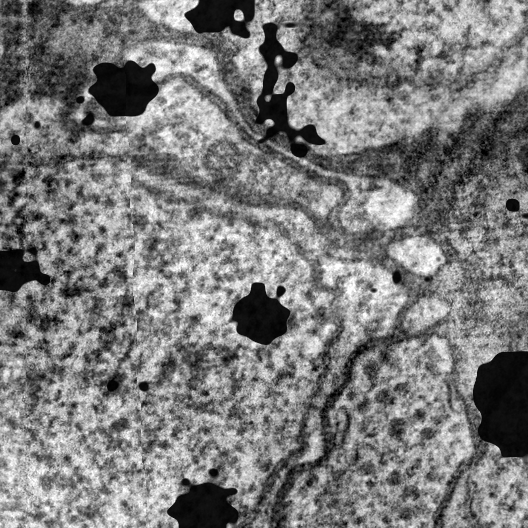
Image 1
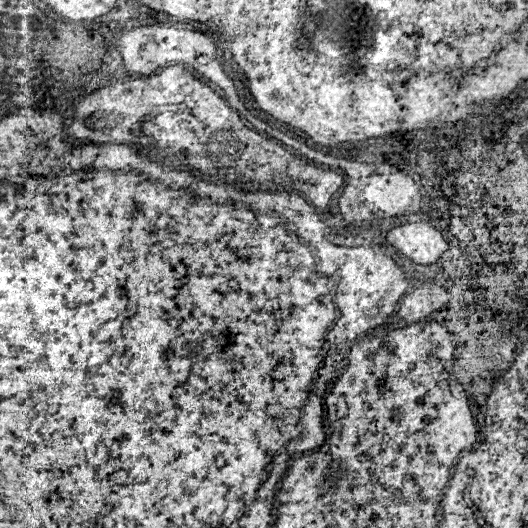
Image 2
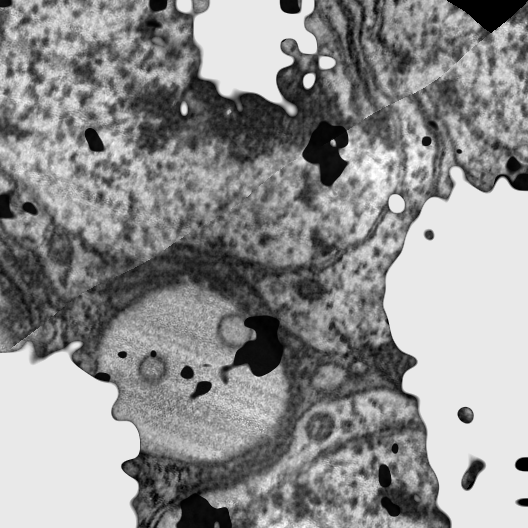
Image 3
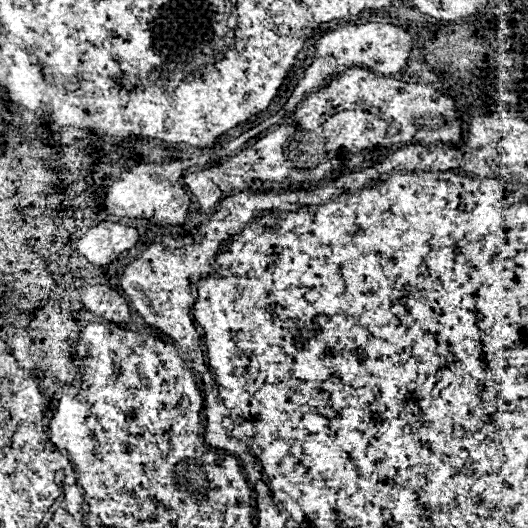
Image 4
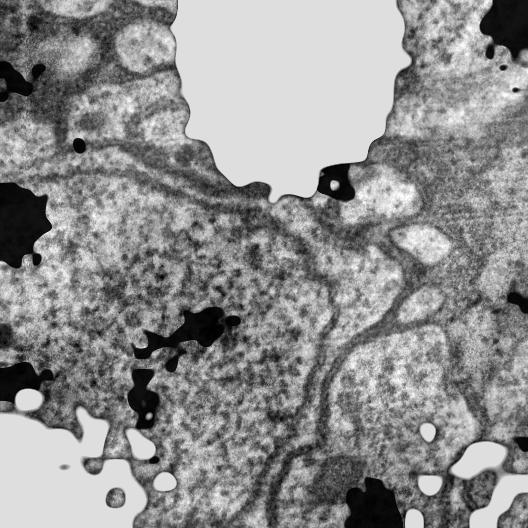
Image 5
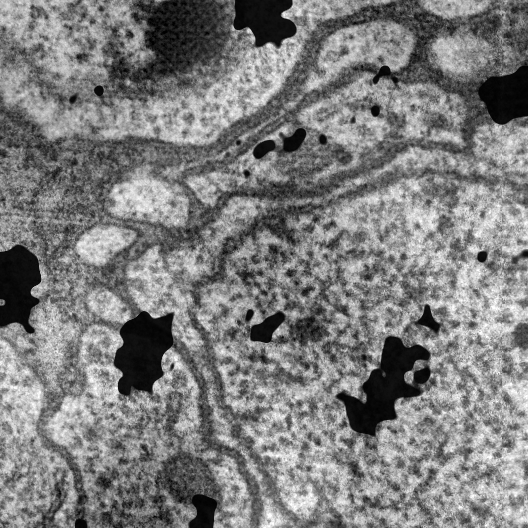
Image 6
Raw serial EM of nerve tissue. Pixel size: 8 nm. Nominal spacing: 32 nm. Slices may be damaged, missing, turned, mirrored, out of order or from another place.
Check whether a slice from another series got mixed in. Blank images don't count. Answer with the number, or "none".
3

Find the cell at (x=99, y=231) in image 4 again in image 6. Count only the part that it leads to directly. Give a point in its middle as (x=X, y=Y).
(x=98, y=246)

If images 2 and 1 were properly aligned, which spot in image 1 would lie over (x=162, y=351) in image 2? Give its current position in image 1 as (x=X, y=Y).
(x=162, y=364)

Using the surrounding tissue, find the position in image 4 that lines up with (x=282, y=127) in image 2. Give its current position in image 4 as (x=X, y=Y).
(x=245, y=127)

